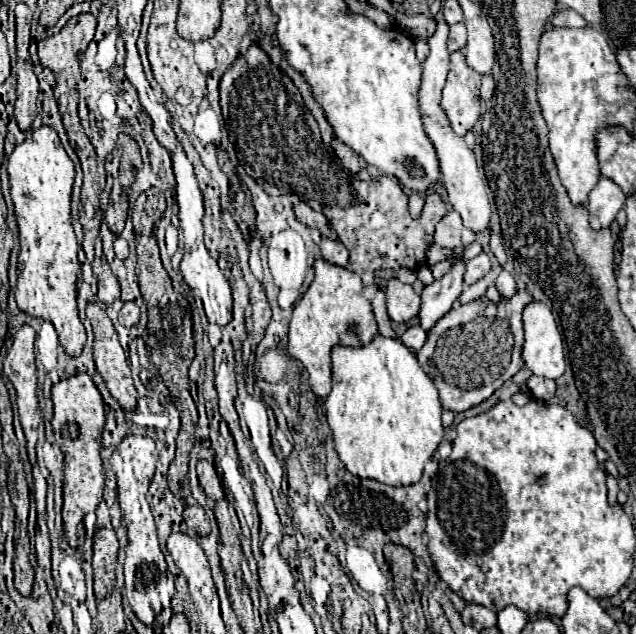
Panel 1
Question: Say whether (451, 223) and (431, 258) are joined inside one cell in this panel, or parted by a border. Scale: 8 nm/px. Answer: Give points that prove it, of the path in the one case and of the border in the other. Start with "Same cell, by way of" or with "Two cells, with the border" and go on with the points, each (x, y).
Two cells, with the border (433, 244), (437, 244), (443, 248), (449, 249), (452, 252), (453, 258)

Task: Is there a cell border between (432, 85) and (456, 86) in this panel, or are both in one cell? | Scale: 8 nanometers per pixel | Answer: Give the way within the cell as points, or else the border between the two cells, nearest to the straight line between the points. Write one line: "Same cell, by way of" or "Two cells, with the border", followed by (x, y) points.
Two cells, with the border (450, 53), (449, 72), (446, 85), (442, 90), (440, 104), (444, 109), (452, 130), (457, 135), (464, 137)

